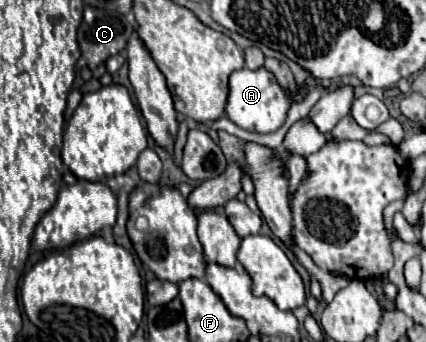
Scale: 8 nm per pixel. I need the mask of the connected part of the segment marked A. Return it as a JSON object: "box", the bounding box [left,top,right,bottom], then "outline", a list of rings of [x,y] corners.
{"box":[225,67,309,133],"outline":[[[243,67],[241,71],[233,71],[233,75],[229,77],[229,97],[227,97],[225,111],[235,125],[247,131],[273,133],[285,123],[291,101],[303,101],[307,97],[307,91],[309,89],[305,85],[299,87],[299,91],[283,89],[277,83],[277,79],[273,79],[273,73],[267,71],[265,67],[259,67],[259,69]]]}

